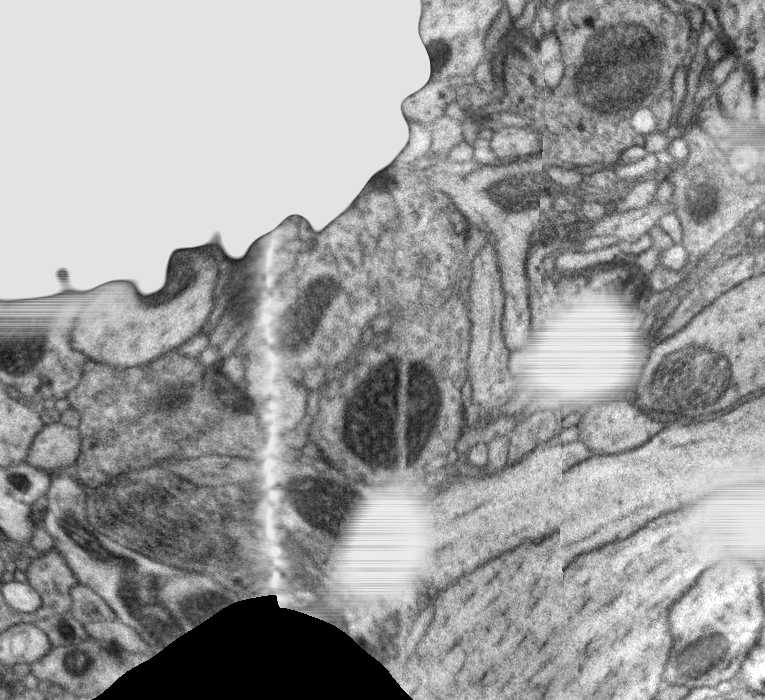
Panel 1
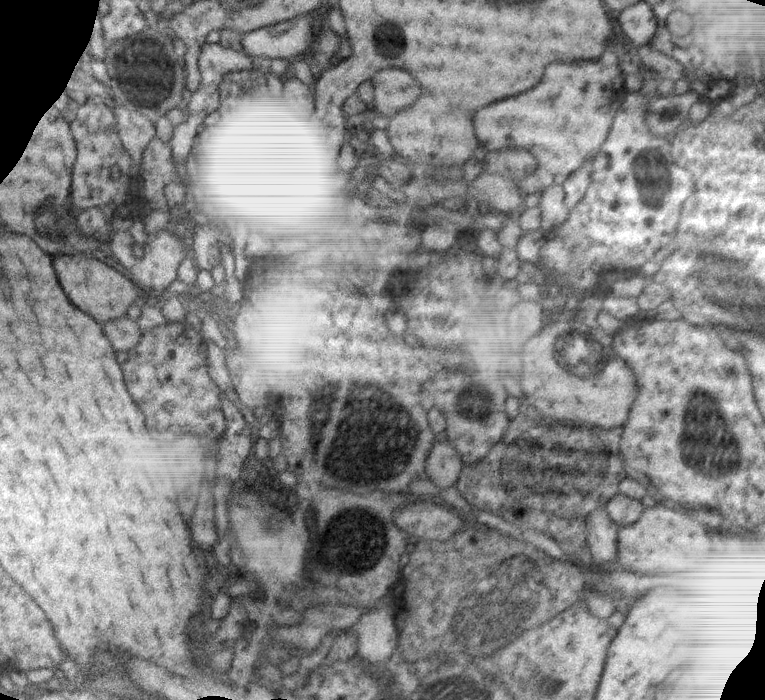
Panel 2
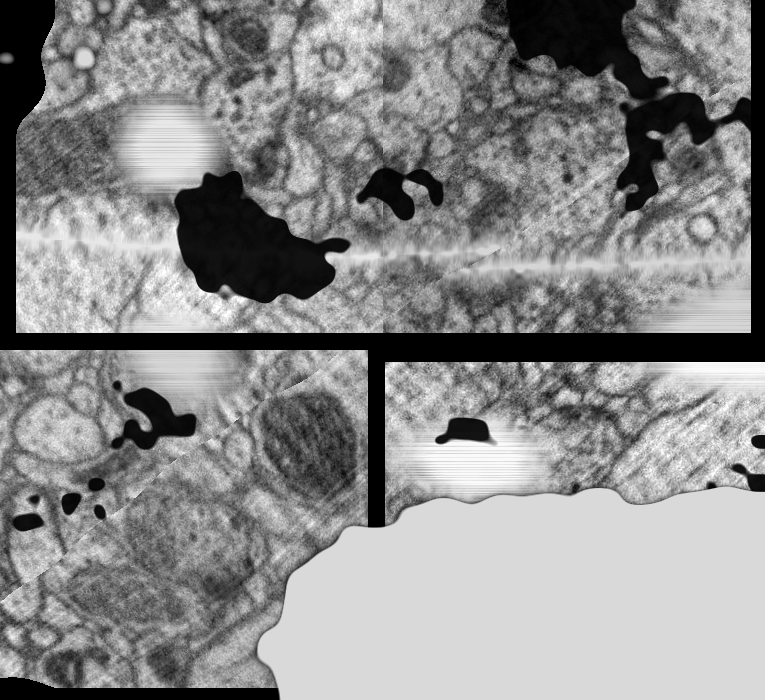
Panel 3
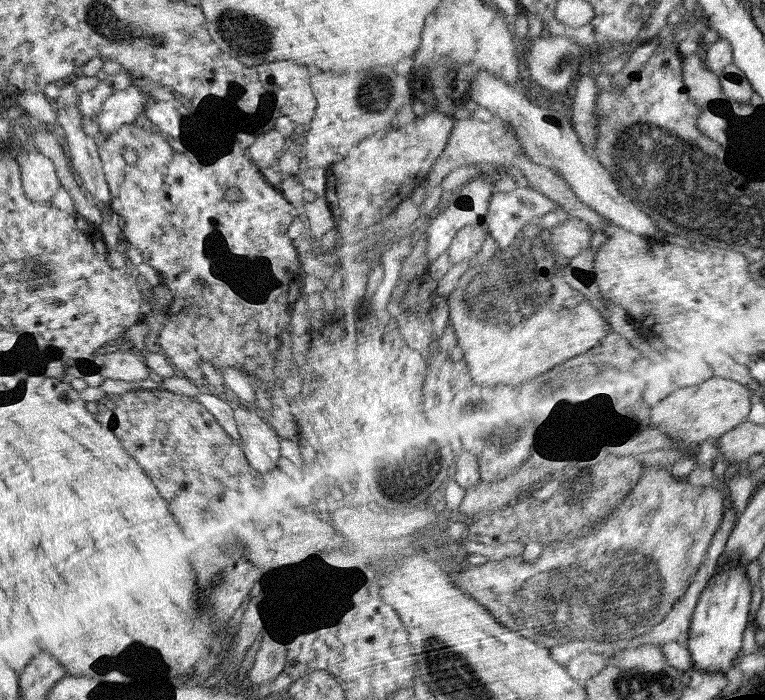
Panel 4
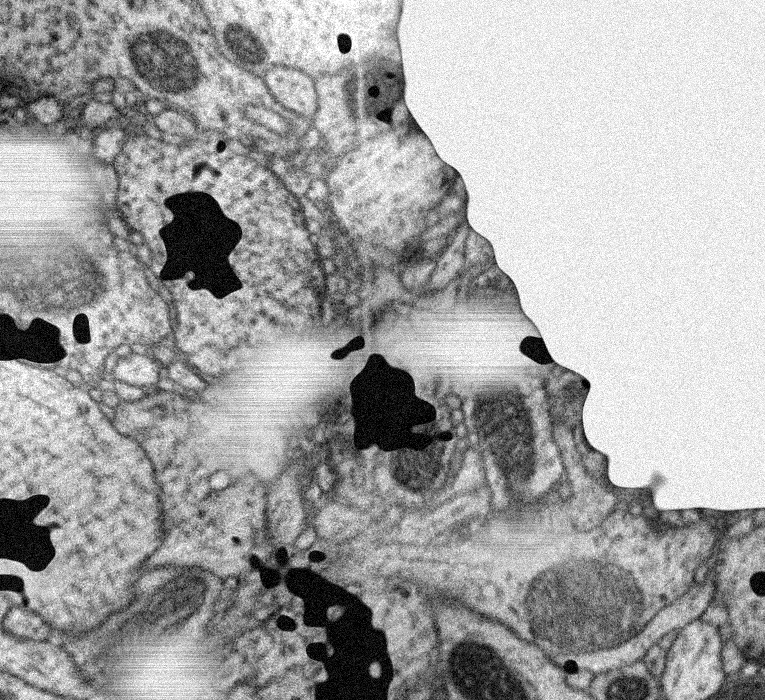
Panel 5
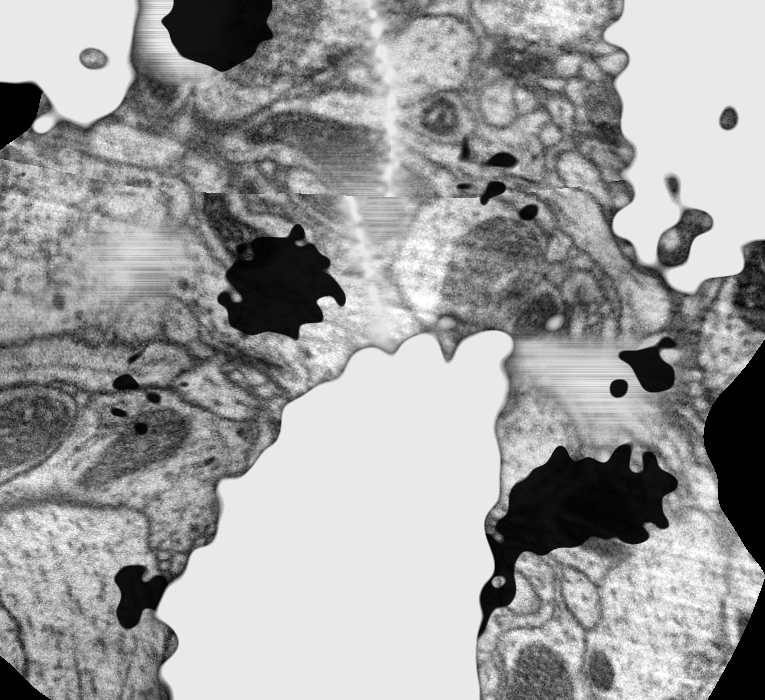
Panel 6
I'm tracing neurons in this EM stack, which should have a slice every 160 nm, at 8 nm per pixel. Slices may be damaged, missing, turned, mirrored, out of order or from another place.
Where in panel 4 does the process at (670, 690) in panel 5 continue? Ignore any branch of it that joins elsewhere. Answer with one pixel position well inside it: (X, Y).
(718, 628)

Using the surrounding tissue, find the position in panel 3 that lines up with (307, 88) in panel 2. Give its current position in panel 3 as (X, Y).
(552, 88)

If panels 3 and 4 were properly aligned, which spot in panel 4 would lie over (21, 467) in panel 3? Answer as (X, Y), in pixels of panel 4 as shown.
(758, 436)

